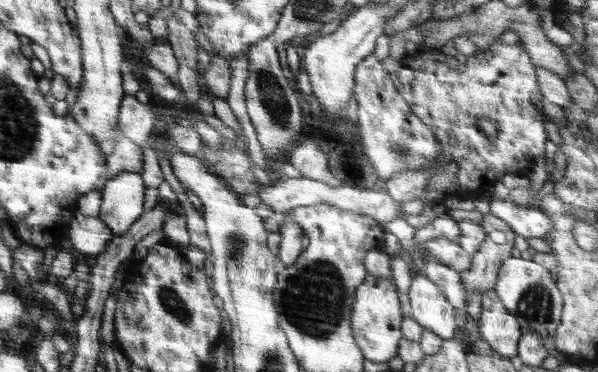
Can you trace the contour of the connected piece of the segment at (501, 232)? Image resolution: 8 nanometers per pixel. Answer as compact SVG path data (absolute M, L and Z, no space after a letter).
M482 214L479 225L486 234L484 242L476 254L472 254L472 264L468 270L460 272L464 289L466 289L466 304L472 298L474 291L485 294L494 288L500 265L512 256L516 234L506 222L499 220L492 214Z

